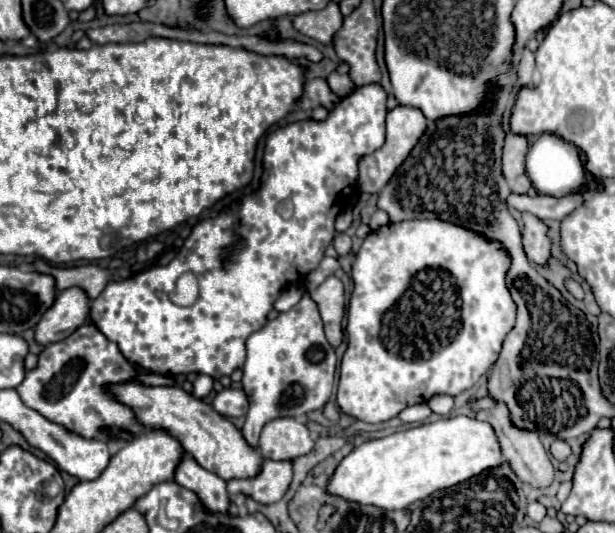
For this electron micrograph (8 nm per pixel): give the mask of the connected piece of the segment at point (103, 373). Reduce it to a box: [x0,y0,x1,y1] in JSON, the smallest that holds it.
[17,322,173,438]

